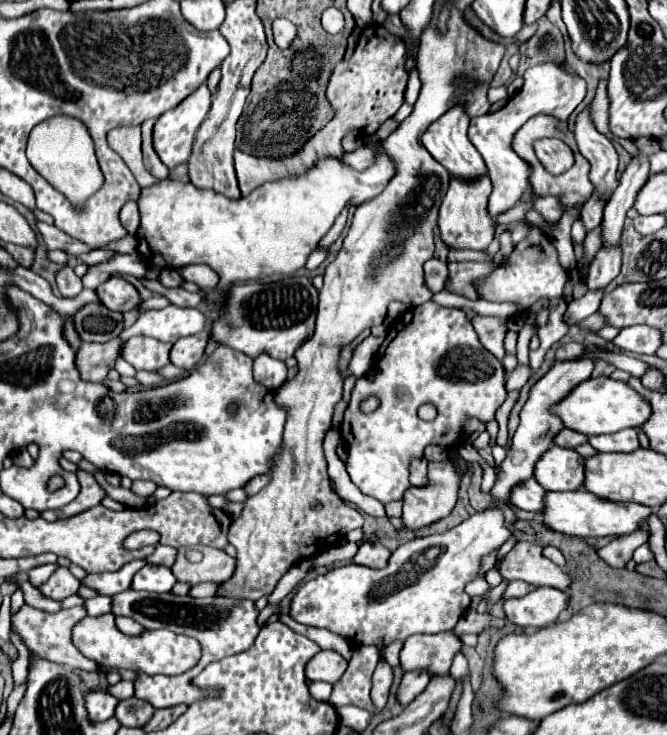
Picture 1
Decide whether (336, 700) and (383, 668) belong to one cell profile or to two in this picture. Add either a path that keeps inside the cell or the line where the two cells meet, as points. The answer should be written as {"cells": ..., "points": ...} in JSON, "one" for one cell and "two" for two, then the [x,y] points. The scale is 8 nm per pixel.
{"cells":"two","points":[[379,661],[379,664],[376,666],[376,669],[373,673],[371,687],[371,699],[374,703],[374,706],[379,711]]}

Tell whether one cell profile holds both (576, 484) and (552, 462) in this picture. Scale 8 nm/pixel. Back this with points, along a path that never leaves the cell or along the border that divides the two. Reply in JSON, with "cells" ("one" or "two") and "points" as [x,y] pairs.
{"cells":"one","points":[[569,471]]}

